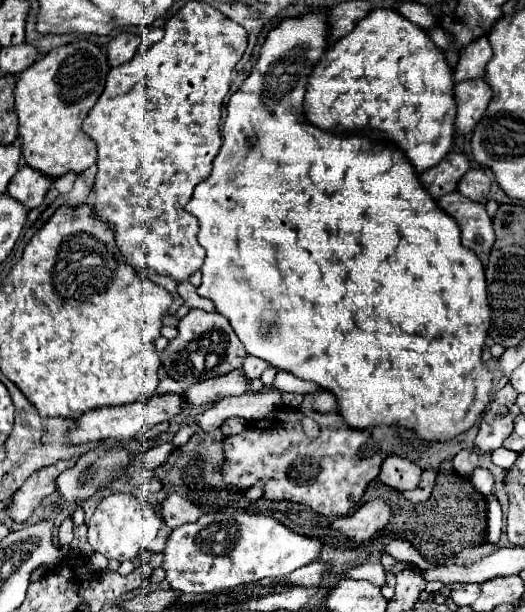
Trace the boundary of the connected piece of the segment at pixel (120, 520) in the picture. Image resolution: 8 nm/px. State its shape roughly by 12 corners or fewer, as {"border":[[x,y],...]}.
{"border":[[134,495],[104,497],[88,543],[106,559],[132,561],[162,527]]}

